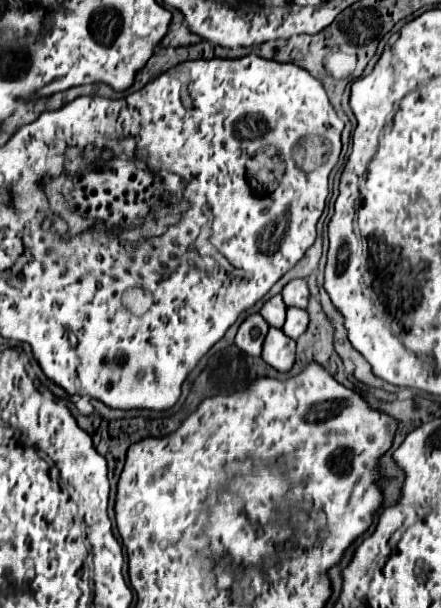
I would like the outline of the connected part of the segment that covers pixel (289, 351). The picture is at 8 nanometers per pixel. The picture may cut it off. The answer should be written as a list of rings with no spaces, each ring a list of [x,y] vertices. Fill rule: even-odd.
[[[269,328],[261,358],[277,372],[289,372],[295,364],[295,340],[287,338],[279,328]]]

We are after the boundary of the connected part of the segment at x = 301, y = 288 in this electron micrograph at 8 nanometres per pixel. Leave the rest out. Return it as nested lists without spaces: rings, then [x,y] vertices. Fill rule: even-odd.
[[[291,280],[283,292],[281,292],[283,300],[287,306],[295,306],[295,308],[307,308],[309,306],[309,288],[307,288],[307,280]]]

